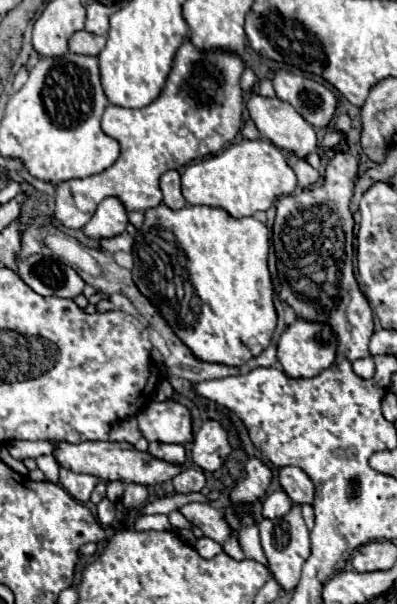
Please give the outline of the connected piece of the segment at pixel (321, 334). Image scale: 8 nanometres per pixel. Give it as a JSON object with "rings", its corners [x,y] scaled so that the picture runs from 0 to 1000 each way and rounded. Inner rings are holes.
{"rings":[[[751,525],[705,555],[700,598],[710,601],[715,618],[730,624],[796,624],[801,618],[836,604],[841,591],[846,591],[846,551],[836,551],[836,541],[826,535],[766,531]]]}

